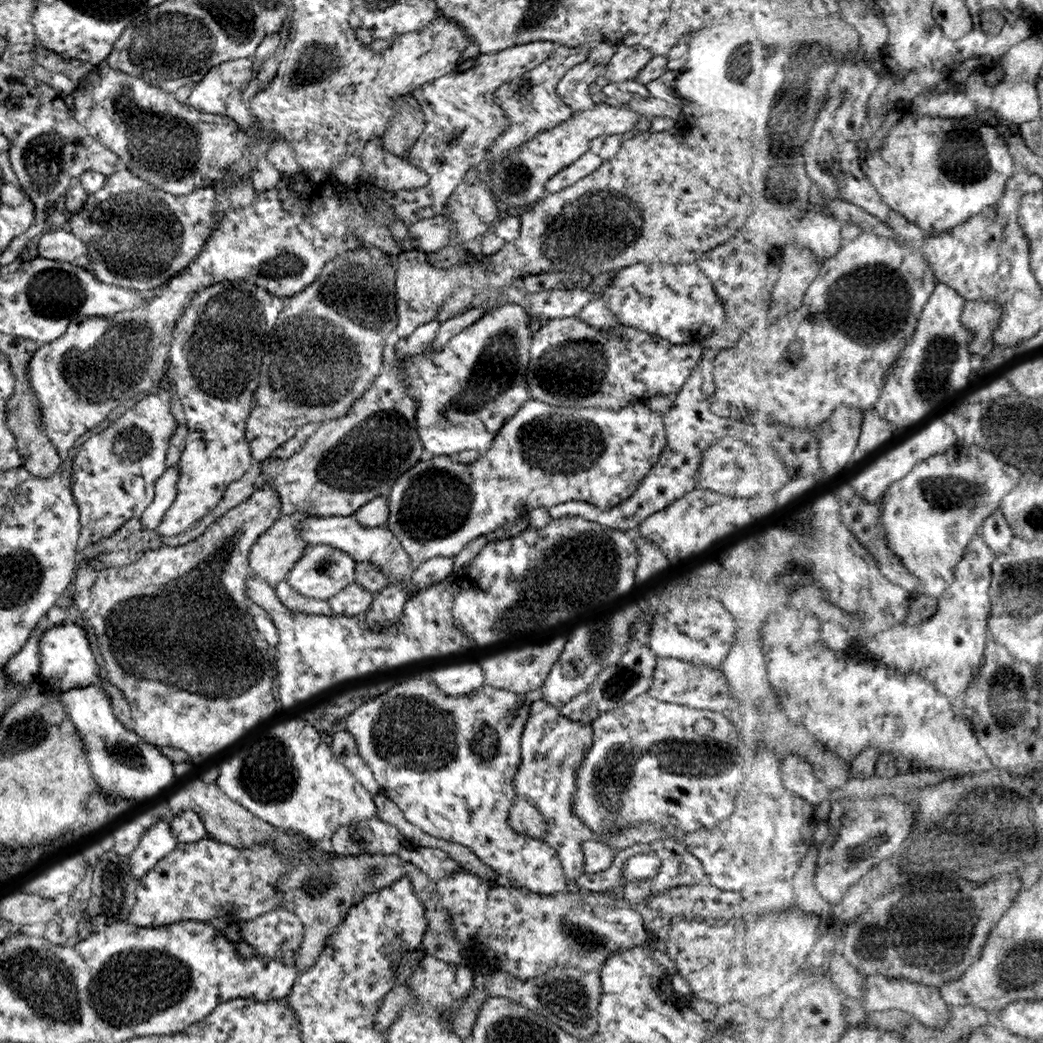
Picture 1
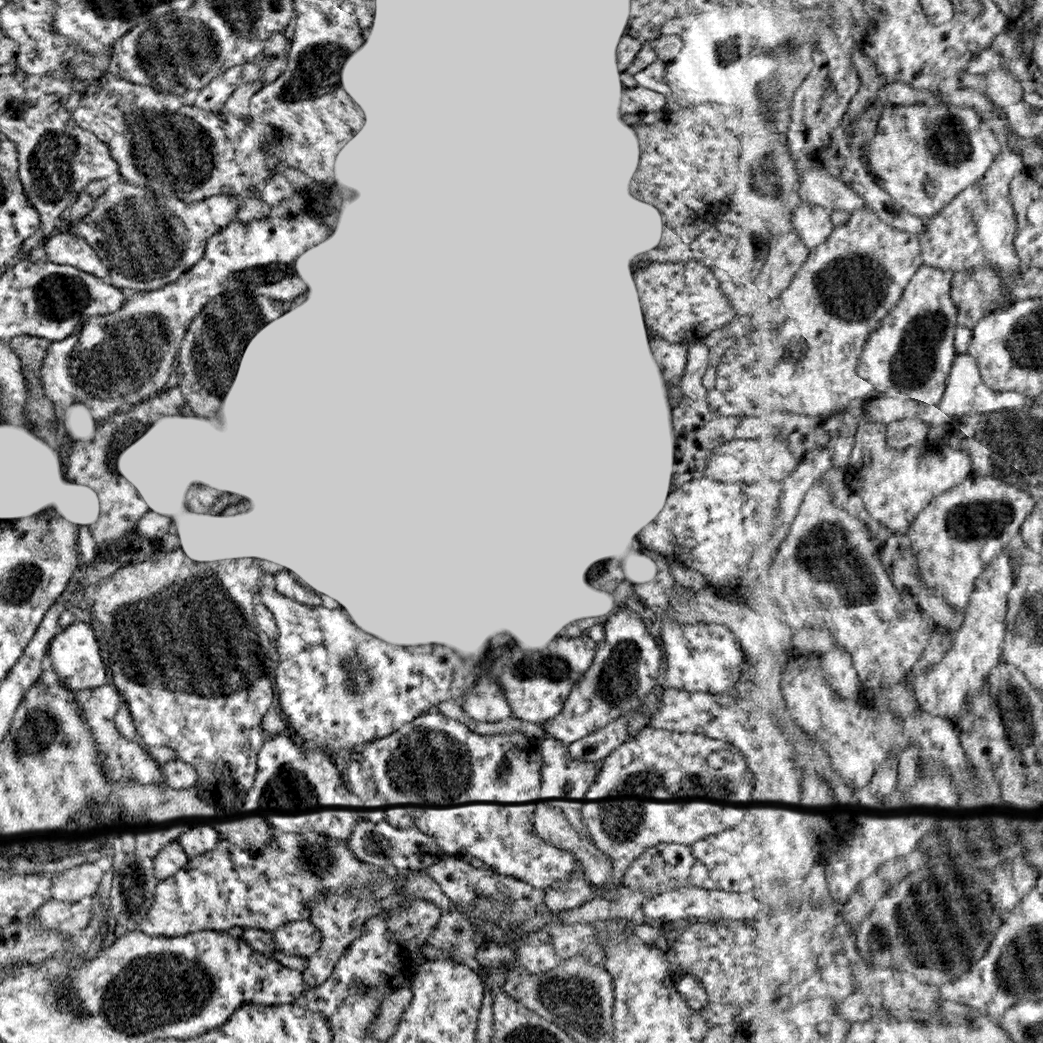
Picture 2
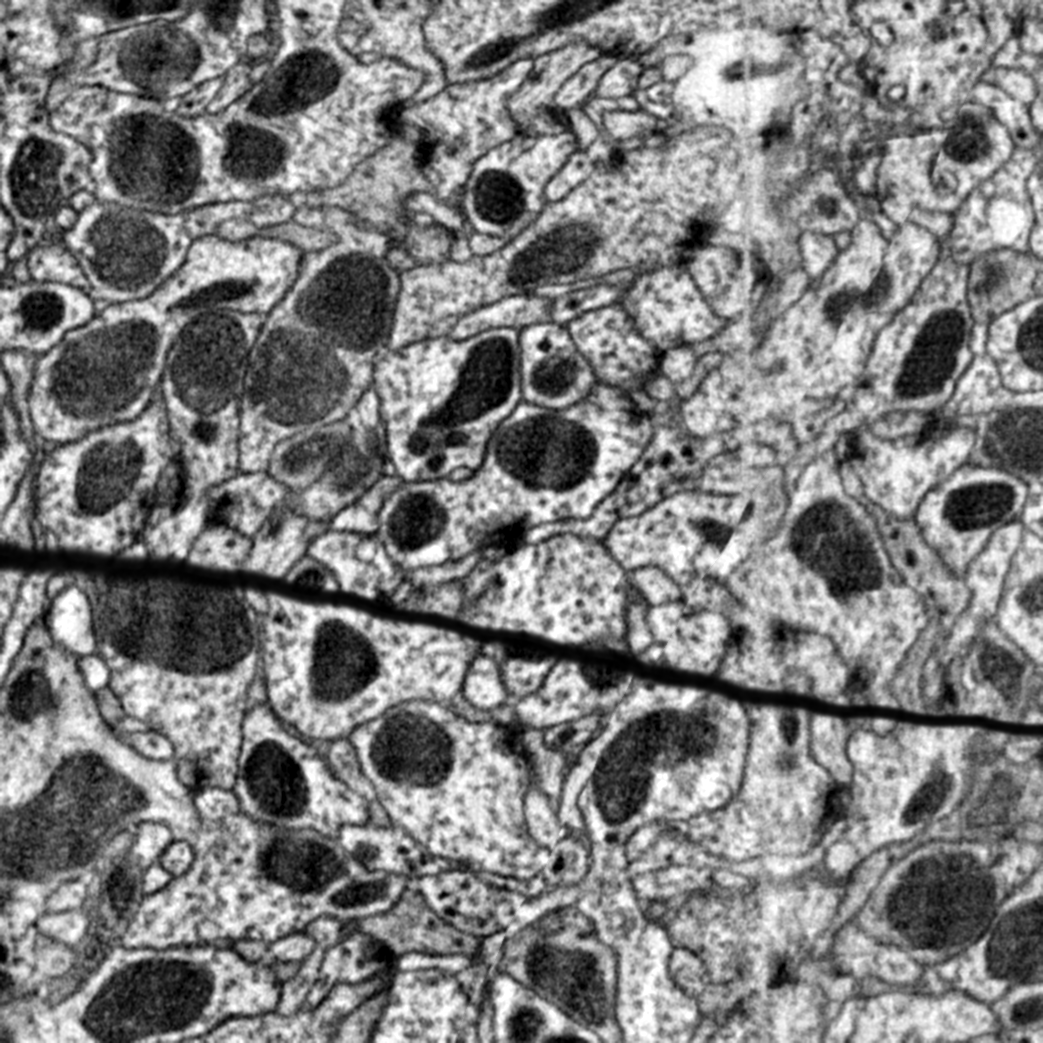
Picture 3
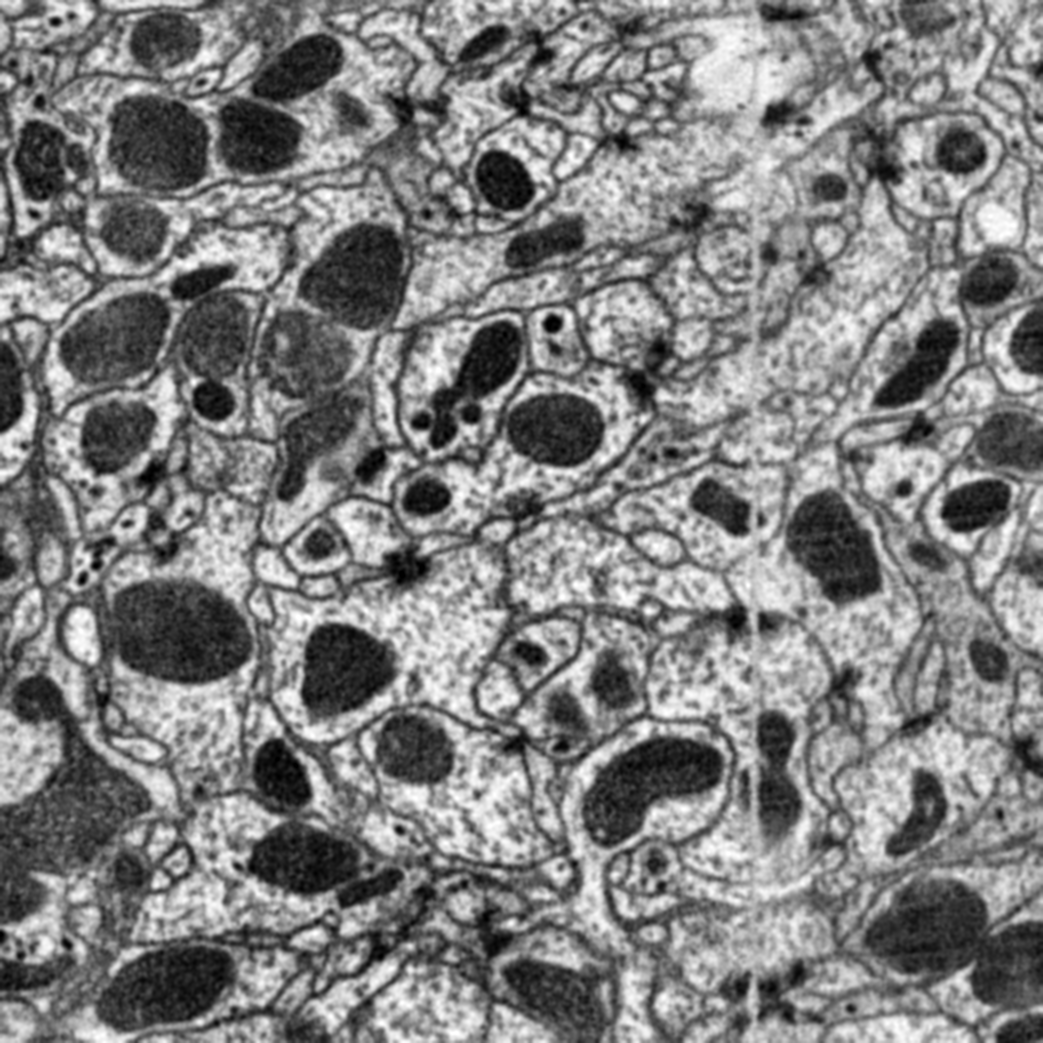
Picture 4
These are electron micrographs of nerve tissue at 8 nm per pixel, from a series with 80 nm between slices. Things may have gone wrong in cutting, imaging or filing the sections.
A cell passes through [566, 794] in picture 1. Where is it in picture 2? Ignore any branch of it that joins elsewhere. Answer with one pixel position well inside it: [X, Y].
[562, 783]

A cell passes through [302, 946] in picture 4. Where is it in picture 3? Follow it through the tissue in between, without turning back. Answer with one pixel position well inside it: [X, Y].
[296, 947]

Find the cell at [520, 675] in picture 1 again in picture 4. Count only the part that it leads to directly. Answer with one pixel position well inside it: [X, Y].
[535, 650]

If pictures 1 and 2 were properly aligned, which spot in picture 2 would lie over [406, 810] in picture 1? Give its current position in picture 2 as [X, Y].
[422, 821]

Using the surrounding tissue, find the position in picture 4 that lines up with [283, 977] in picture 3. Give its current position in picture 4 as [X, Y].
[289, 971]

